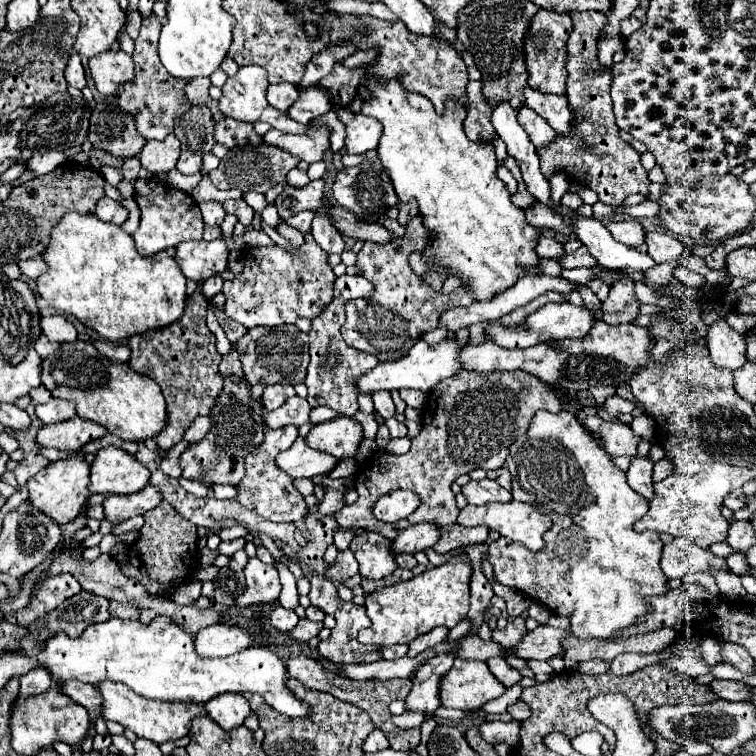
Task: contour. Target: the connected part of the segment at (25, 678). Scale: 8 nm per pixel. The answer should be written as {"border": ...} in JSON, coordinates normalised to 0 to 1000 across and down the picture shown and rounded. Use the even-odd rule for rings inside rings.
{"border":[[[49,881],[49,884],[41,884],[36,892],[28,894],[28,913],[25,913],[25,921],[41,921],[41,918],[54,918],[60,913],[67,910],[67,889],[62,889],[62,884],[57,881]]]}

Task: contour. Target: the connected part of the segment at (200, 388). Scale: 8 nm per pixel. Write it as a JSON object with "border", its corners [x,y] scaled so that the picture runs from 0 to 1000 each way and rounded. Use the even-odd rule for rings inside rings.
{"border":[[[266,373],[255,392],[247,394],[245,415],[234,429],[224,429],[224,434],[197,437],[187,444],[171,447],[173,474],[171,484],[189,495],[202,500],[221,529],[224,540],[224,566],[208,577],[208,585],[213,593],[226,593],[234,587],[242,577],[242,571],[253,563],[261,548],[274,550],[279,537],[284,534],[284,526],[292,519],[292,503],[290,503],[290,479],[292,468],[284,460],[284,442],[274,434],[271,418],[274,415],[274,394],[266,389]],[[269,519],[274,524],[269,524]]]}

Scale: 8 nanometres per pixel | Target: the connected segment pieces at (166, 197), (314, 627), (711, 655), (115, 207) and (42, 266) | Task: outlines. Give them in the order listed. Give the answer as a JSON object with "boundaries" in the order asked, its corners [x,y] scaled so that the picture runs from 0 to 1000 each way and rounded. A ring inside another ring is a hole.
{"boundaries":[[[[184,235],[179,238],[179,267],[187,275],[187,296],[176,310],[176,317],[187,339],[202,339],[226,325],[237,325],[245,317],[266,317],[269,310],[266,278],[250,257],[210,238]]],[[[398,817],[396,825],[393,825],[393,833],[388,833],[385,841],[390,844],[390,849],[393,849],[396,854],[401,854],[401,852],[406,852],[414,841],[419,841],[425,831],[427,831],[427,823],[411,823],[411,820],[406,820],[406,817]]],[[[935,843],[927,851],[927,865],[930,865],[930,873],[933,873],[938,881],[946,881],[946,878],[956,876],[952,861],[954,849],[948,844]]],[[[142,259],[128,267],[126,283],[128,283],[131,291],[136,291],[136,294],[149,294],[149,296],[155,296],[155,299],[160,299],[160,296],[168,291],[168,275],[160,272],[157,267],[142,262]]],[[[49,336],[46,341],[38,341],[38,344],[25,347],[25,354],[28,354],[33,370],[49,370],[62,357],[62,349],[60,349],[57,339]]]]}

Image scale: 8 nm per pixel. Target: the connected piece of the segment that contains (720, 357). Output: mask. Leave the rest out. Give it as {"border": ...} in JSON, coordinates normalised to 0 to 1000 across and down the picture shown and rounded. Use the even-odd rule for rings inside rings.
{"border":[[[951,422],[938,431],[935,458],[943,481],[964,489],[975,489],[985,474],[985,443],[970,437],[959,422]]]}

